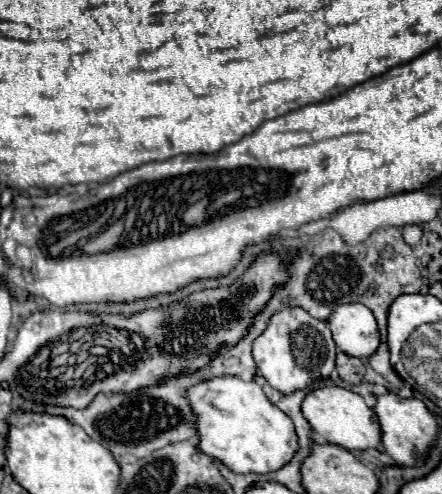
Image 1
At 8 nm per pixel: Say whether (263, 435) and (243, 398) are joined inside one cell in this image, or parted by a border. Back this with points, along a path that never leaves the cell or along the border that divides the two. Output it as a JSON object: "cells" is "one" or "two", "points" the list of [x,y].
{"cells":"one","points":[[256,416]]}

